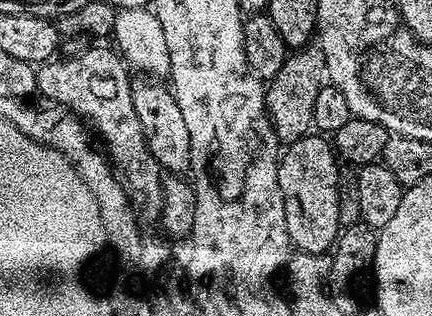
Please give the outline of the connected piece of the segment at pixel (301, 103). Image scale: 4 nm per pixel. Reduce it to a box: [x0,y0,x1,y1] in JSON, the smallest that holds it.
[266,43,326,142]

